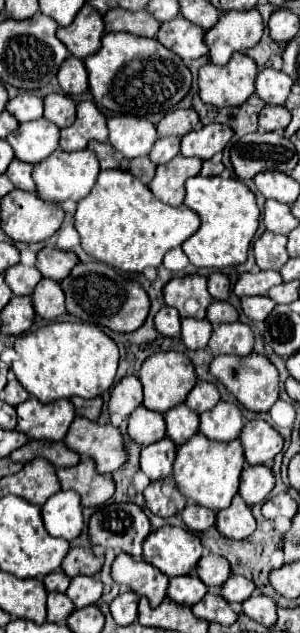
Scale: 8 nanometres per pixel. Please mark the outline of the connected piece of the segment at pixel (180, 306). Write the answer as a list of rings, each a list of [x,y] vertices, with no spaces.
[[[190,274],[190,276],[184,276],[184,278],[172,278],[166,286],[164,286],[164,300],[168,306],[186,312],[184,310],[184,302],[188,298],[196,298],[200,302],[200,310],[202,316],[198,316],[198,312],[194,314],[194,318],[204,318],[206,314],[206,308],[208,304],[214,302],[214,298],[208,294],[206,290],[206,278],[200,276],[200,274]]]

